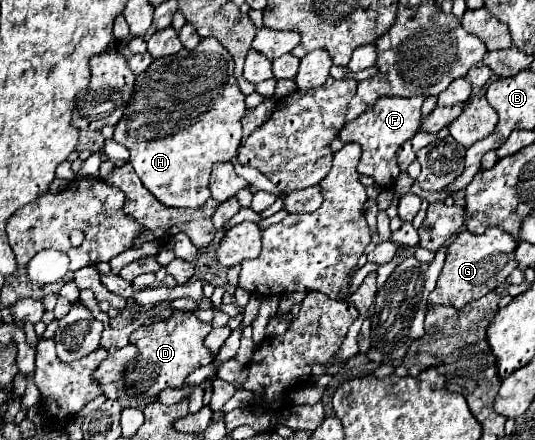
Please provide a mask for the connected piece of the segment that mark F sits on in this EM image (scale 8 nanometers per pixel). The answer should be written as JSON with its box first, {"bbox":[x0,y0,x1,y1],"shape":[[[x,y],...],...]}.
{"bbox":[339,97,425,189],"shape":[[[381,97],[371,111],[365,111],[355,121],[347,123],[343,131],[339,133],[339,139],[343,143],[359,143],[361,145],[361,161],[357,165],[357,171],[363,175],[369,175],[375,179],[375,183],[383,189],[389,189],[395,185],[399,177],[399,165],[397,165],[397,149],[411,139],[421,125],[421,105],[425,97]]]}

